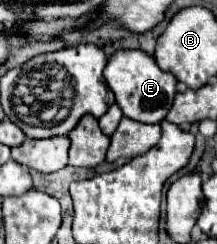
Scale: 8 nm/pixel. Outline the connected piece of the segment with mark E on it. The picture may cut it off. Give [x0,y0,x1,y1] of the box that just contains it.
[103,49,177,123]

